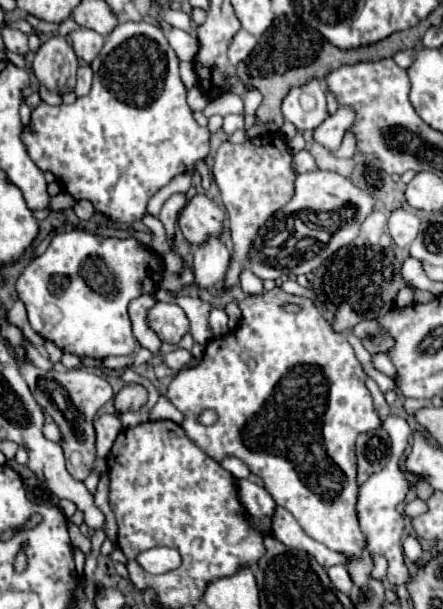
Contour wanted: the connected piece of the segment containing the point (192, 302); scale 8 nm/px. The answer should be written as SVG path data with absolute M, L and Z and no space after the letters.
M158 290L154 294L156 300L178 304L186 316L190 318L190 334L196 344L208 344L212 340L212 330L208 328L208 314L212 310L212 304L198 298L198 296L170 296L166 290Z

